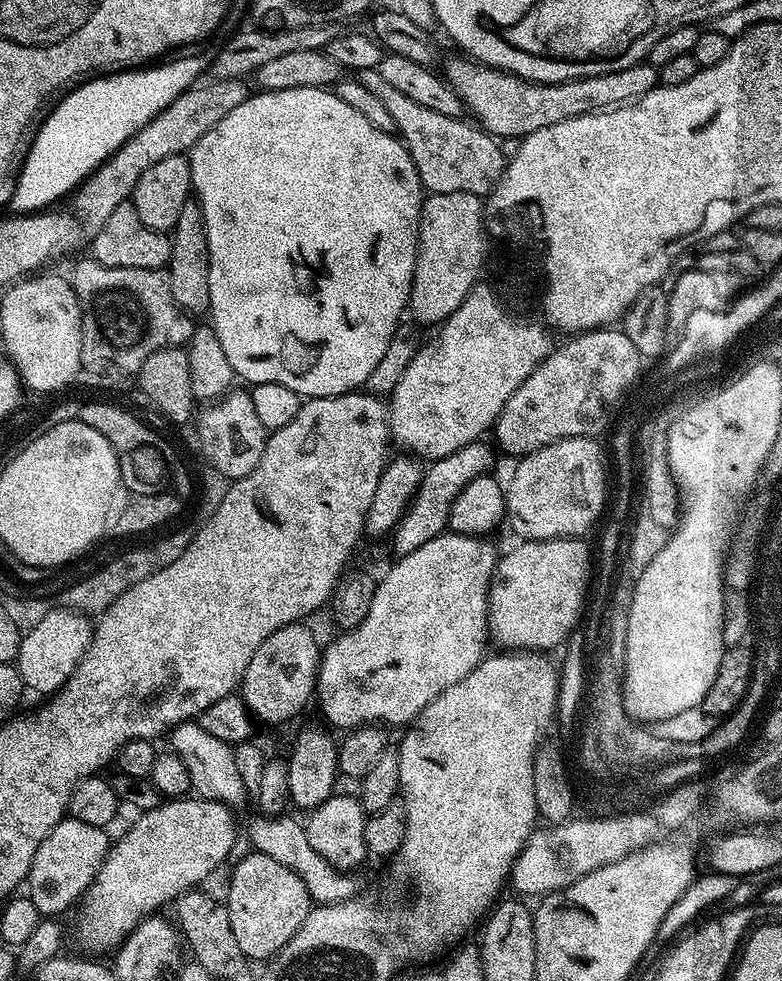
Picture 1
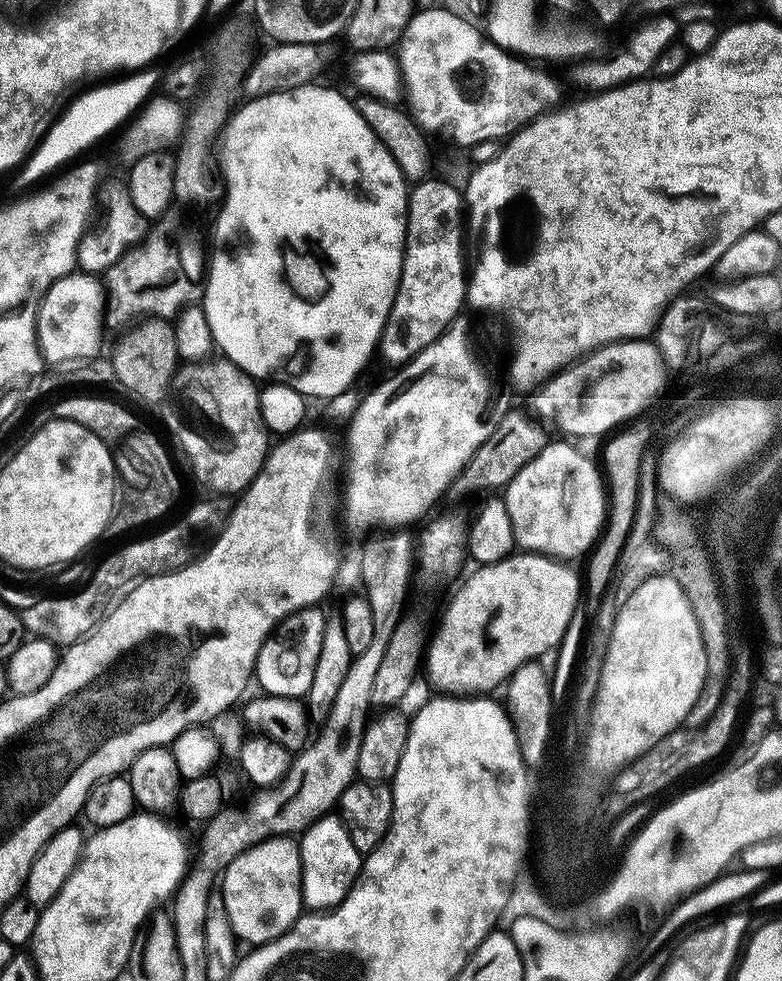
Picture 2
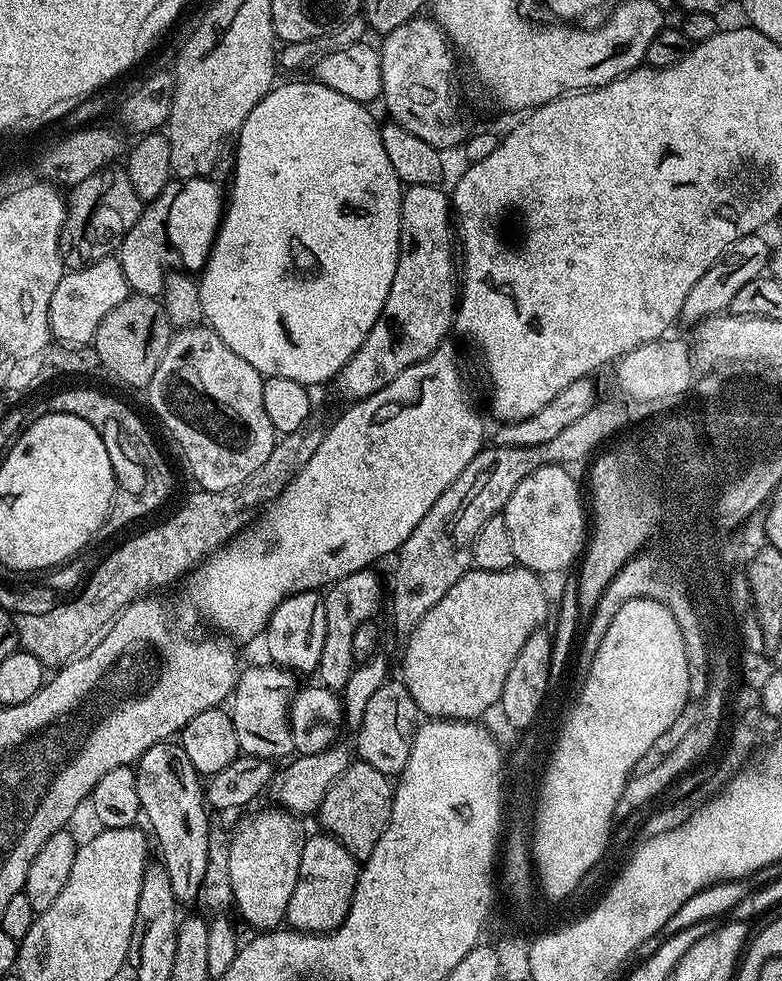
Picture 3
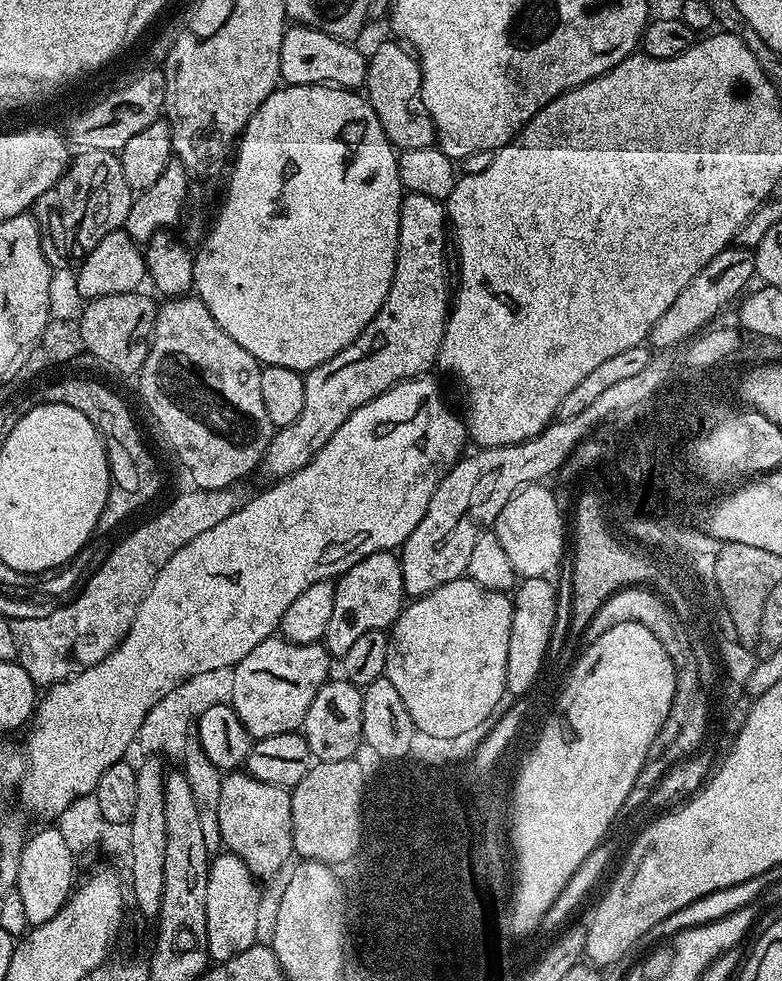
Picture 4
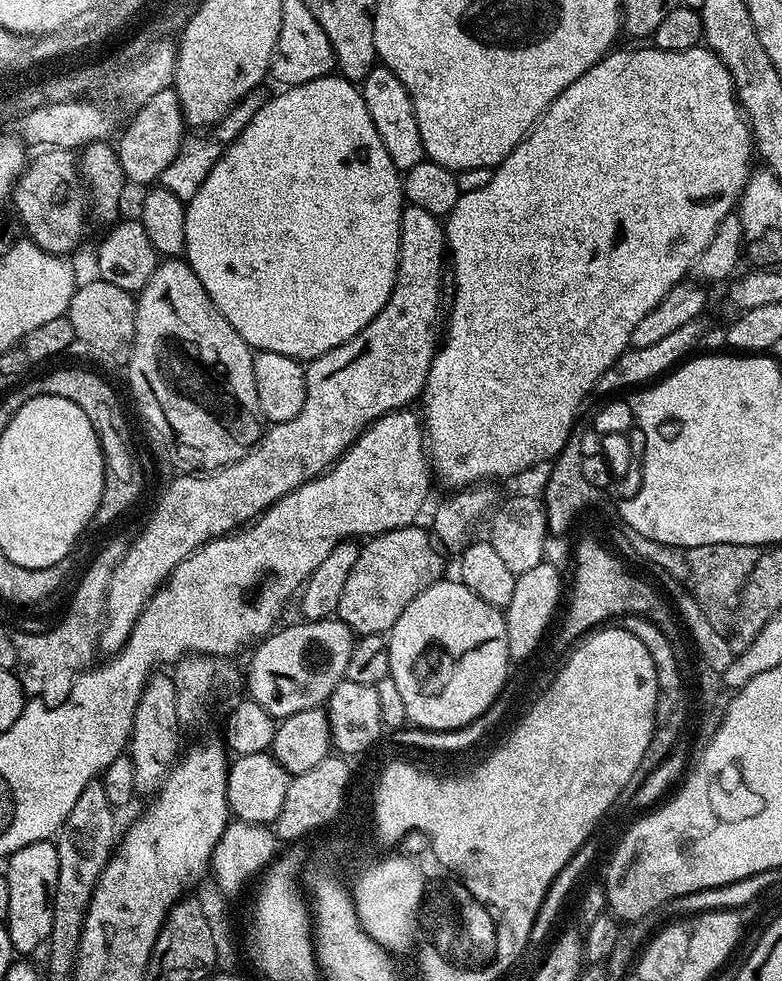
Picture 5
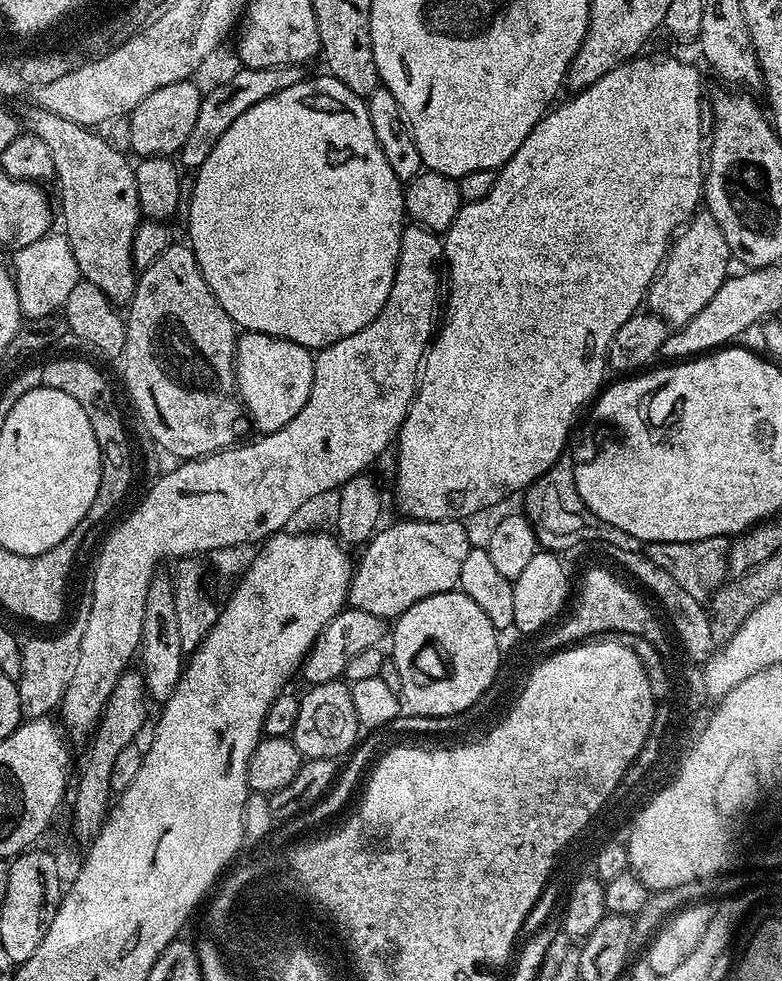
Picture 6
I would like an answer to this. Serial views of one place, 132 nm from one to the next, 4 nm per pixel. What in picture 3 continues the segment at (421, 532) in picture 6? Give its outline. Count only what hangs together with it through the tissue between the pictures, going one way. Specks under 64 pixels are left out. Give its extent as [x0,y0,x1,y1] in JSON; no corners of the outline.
[318,567,386,690]

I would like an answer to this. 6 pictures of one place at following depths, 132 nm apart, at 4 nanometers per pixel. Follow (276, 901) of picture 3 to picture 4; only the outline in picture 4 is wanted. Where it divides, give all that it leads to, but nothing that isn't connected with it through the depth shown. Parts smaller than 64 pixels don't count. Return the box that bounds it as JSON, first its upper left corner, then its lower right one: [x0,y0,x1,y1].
[218,770,293,878]

